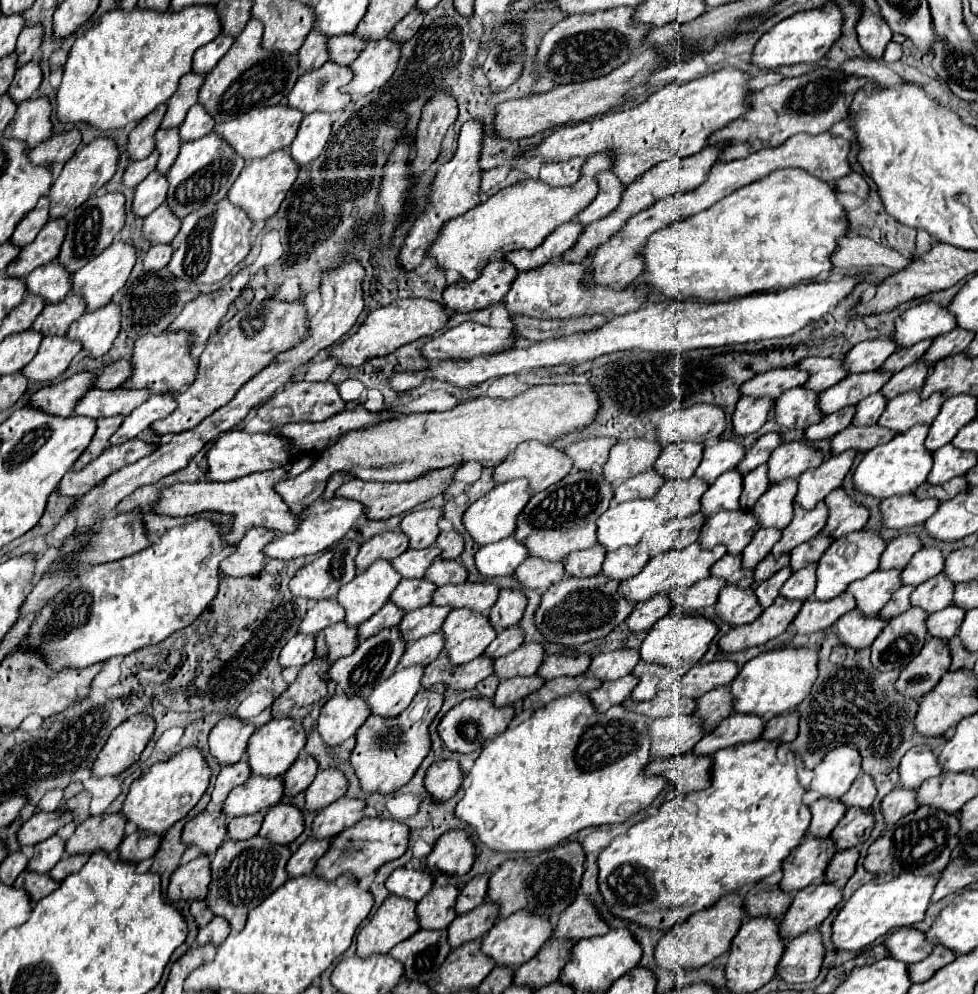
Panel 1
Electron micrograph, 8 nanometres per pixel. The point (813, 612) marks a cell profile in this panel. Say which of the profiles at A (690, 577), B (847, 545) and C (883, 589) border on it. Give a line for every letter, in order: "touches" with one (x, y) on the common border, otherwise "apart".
A: apart
B: touches (829, 599)
C: touches (852, 598)

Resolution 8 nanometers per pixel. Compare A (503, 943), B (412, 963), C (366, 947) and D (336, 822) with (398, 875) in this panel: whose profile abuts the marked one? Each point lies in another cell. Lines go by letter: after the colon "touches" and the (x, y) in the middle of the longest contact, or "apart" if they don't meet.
A: apart
B: apart
C: touches (404, 897)
D: apart

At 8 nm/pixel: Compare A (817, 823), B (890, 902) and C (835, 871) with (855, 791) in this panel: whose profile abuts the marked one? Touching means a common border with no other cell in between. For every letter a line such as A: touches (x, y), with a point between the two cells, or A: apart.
A: touches (843, 803)
B: apart
C: apart

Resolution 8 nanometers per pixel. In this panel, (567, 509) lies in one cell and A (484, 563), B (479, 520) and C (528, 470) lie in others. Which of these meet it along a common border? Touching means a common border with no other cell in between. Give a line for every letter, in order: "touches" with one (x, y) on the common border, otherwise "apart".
A: touches (521, 543)
B: touches (519, 514)
C: touches (552, 483)

